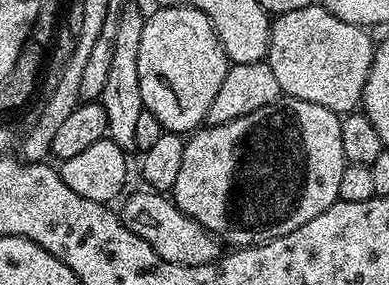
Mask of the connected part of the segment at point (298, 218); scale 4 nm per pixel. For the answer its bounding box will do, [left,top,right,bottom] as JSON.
[170,96,346,246]

